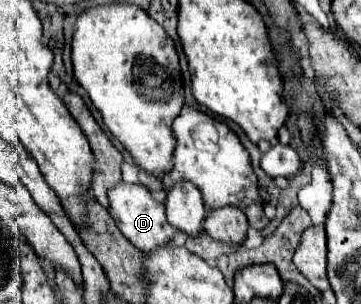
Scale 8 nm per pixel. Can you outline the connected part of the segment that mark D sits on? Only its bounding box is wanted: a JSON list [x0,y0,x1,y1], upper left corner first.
[109,183,177,251]

